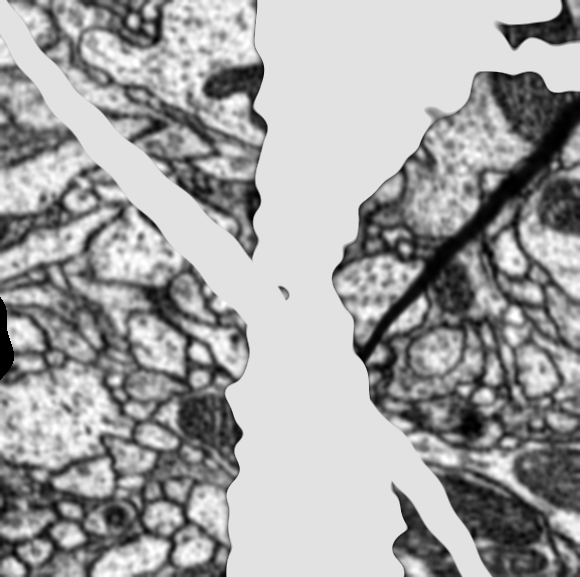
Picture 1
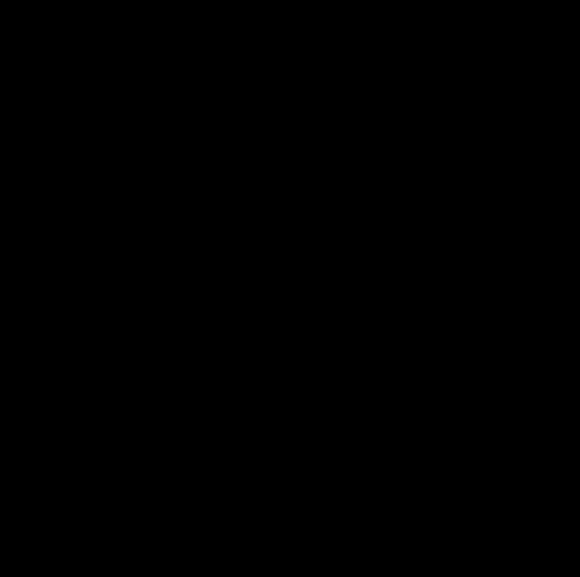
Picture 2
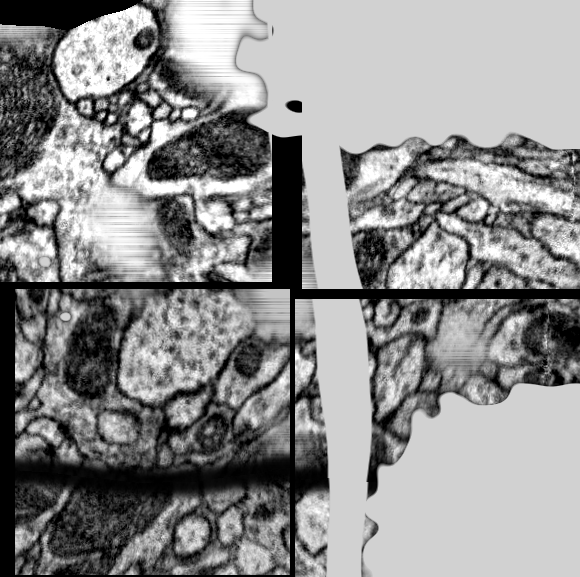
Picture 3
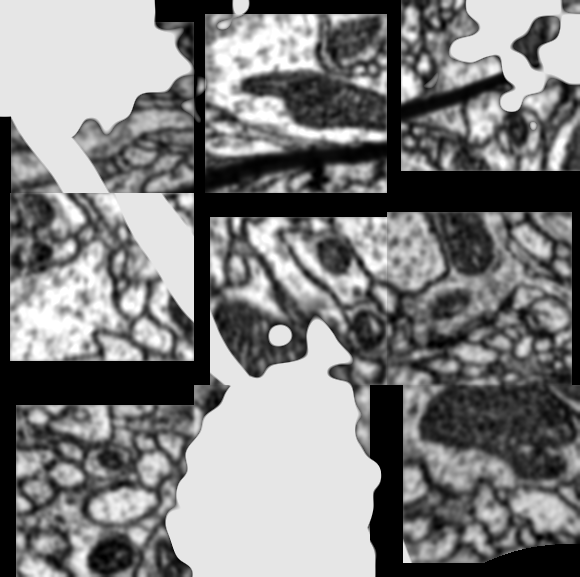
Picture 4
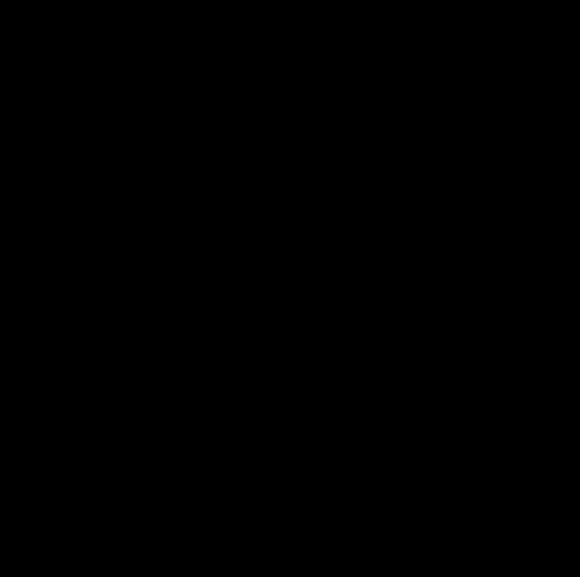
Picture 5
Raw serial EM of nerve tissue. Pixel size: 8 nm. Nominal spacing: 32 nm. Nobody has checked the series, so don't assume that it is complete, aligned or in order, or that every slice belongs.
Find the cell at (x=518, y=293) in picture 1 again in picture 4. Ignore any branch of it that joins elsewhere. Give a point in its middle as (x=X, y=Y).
(x=559, y=266)

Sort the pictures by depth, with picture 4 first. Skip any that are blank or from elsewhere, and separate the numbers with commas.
4, 3, 1

